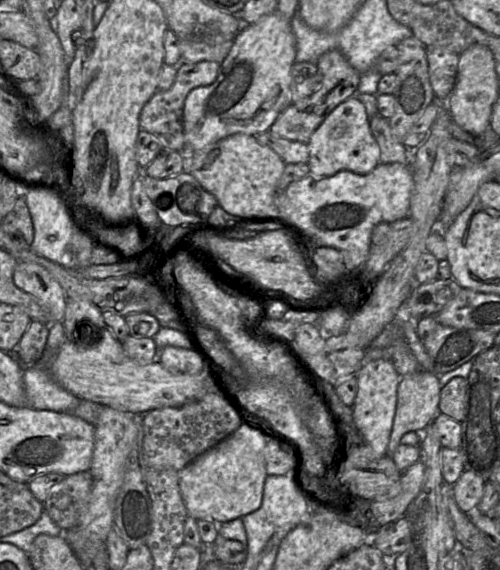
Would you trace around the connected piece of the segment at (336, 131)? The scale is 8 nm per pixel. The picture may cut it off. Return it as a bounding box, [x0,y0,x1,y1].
[308,96,380,177]

